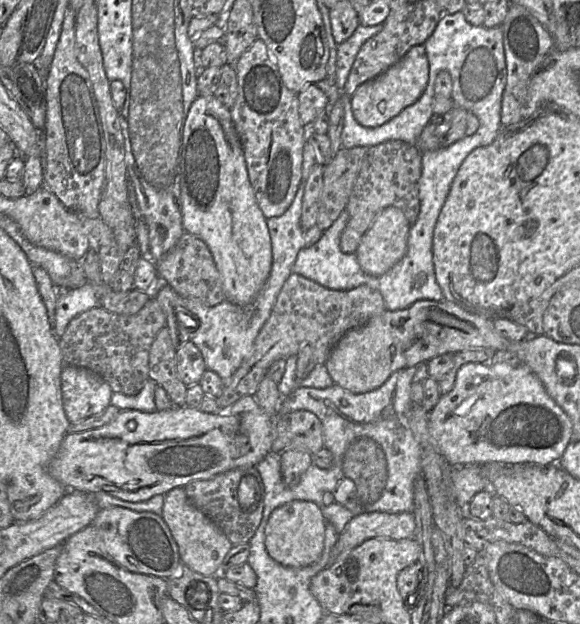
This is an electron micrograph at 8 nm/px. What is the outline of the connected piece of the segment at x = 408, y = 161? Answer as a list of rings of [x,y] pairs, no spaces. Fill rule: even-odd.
[[[388,140],[368,147],[346,205],[348,221],[340,237],[341,251],[355,253],[363,234],[387,207],[400,209],[410,224],[415,223],[420,211],[418,181],[421,172],[422,152],[415,143]]]

